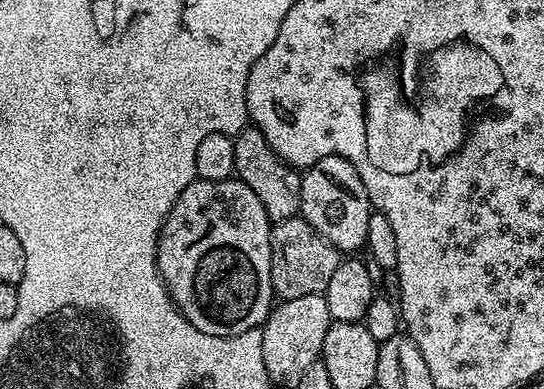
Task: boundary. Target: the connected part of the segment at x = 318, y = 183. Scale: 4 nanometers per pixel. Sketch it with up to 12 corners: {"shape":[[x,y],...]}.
{"shape":[[348,159],[302,173],[300,216],[343,254],[365,246],[372,206]]}

